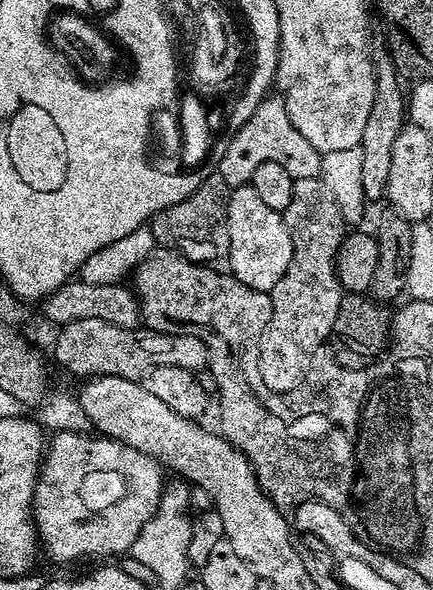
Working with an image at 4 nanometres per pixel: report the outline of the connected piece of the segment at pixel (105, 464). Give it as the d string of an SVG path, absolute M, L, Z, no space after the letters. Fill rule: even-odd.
M76 431L56 433L46 447L39 476L35 480L35 494L31 497L35 532L42 553L44 550L49 557L56 558L59 562L83 558L86 554L126 555L133 540L137 540L141 528L161 505L165 482L163 486L164 471L159 463L123 442L102 436L94 437Z

